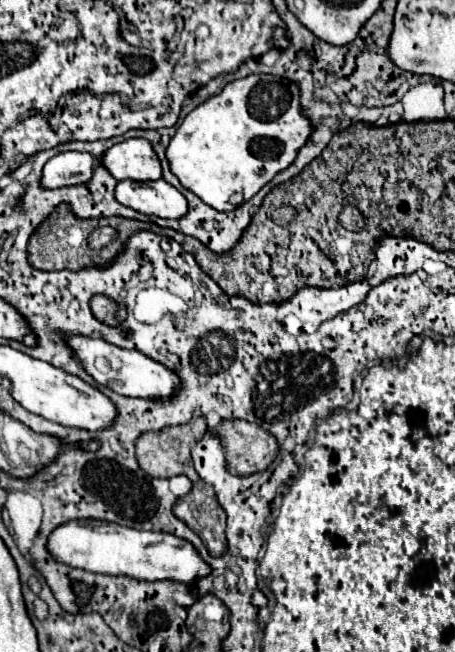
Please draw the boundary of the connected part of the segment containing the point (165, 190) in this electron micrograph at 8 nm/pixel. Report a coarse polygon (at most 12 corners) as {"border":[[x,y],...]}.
{"border":[[122,180],[116,200],[132,210],[180,220],[188,200],[166,180]]}

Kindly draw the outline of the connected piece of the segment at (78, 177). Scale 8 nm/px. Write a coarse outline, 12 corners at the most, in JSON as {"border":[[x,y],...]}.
{"border":[[64,152],[48,160],[44,188],[88,184],[90,152]]}

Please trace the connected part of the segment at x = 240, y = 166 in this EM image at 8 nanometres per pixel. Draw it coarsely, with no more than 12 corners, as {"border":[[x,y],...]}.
{"border":[[228,82],[166,148],[214,210],[248,202],[314,126],[296,82]]}

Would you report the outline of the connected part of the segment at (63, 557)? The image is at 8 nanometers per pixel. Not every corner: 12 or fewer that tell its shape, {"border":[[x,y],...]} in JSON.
{"border":[[112,522],[50,534],[58,562],[194,584],[212,566],[188,540]]}

